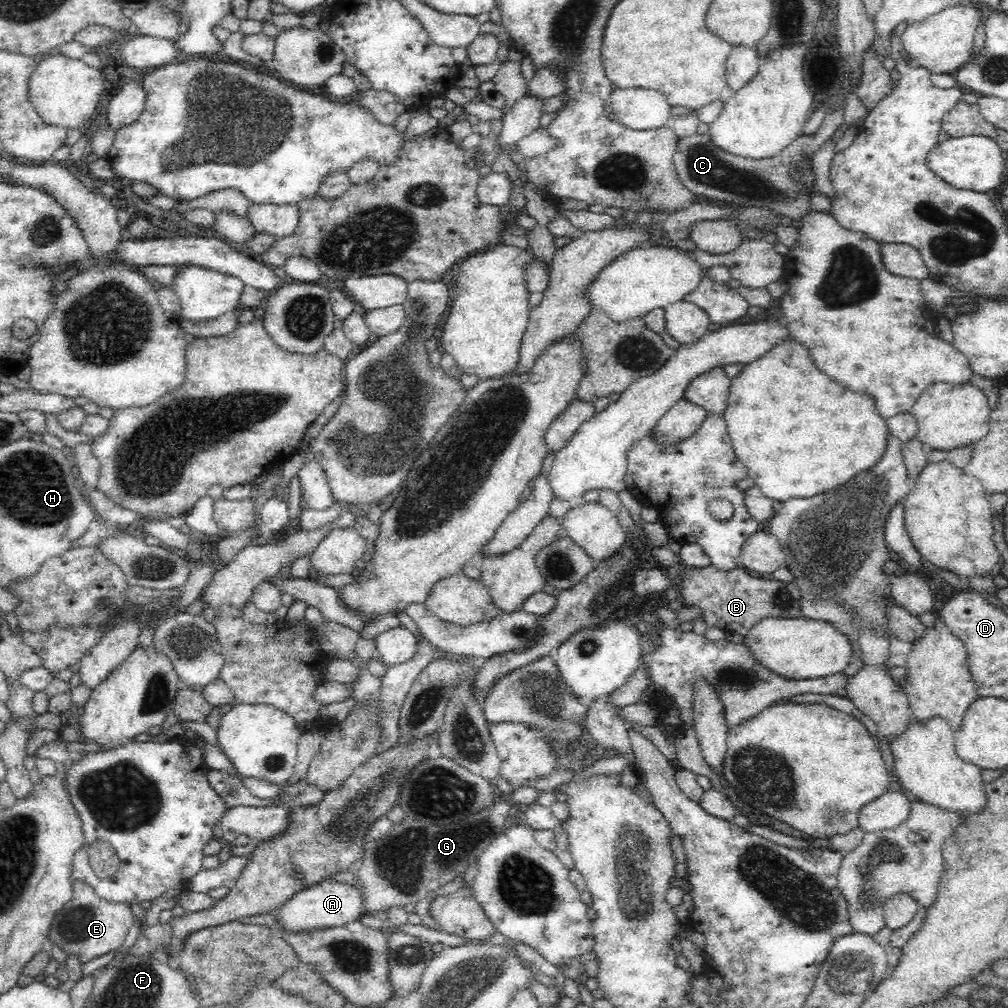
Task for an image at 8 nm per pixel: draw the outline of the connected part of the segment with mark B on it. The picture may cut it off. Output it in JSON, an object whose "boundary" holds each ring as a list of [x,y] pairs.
{"boundary":[[[709,565],[705,568],[688,567],[680,574],[682,597],[686,605],[698,608],[701,618],[708,628],[718,628],[726,633],[746,636],[754,626],[766,618],[804,617],[802,613],[802,593],[794,583],[780,580],[752,578],[746,568],[720,570]]]}

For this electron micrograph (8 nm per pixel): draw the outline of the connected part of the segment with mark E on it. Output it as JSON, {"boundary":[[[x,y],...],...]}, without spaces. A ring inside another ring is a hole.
{"boundary":[[[73,881],[73,896],[56,913],[48,939],[64,950],[68,956],[74,955],[84,964],[99,956],[113,955],[126,940],[128,931],[134,927],[134,913],[131,905],[110,903],[100,898],[92,885]]]}

